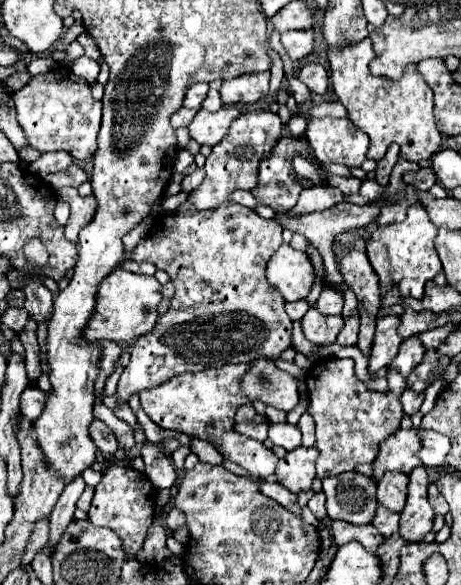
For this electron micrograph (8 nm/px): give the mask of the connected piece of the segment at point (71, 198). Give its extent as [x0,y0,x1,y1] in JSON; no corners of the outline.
[58,188,94,242]

